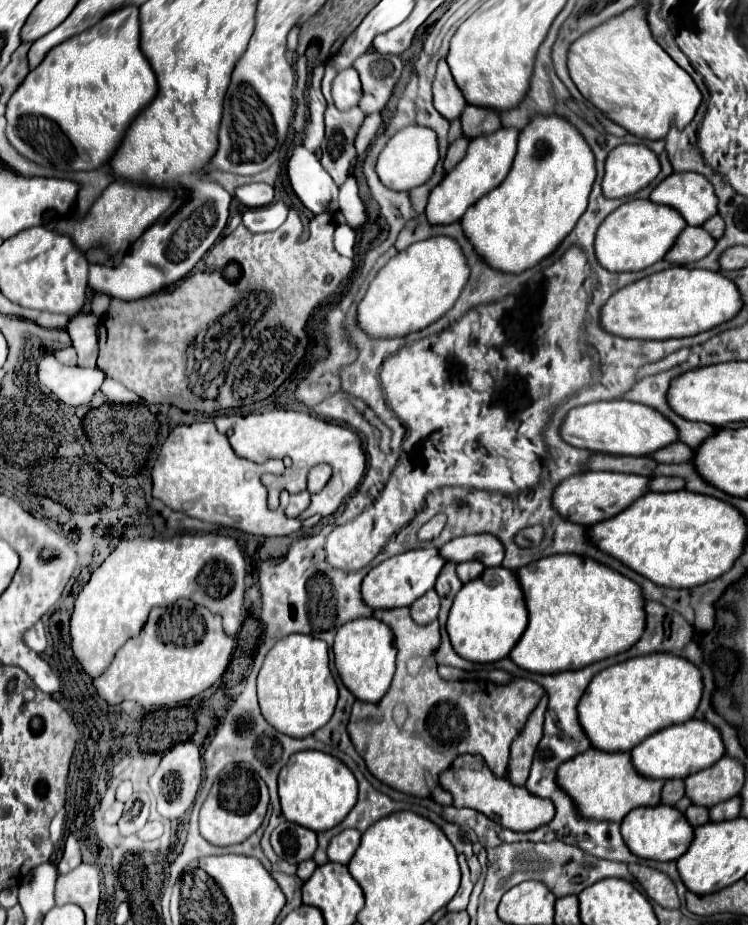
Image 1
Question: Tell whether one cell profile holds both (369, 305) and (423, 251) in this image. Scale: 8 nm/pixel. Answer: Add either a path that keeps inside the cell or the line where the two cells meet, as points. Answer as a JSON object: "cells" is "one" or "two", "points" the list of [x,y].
{"cells":"one","points":[[420,251]]}

